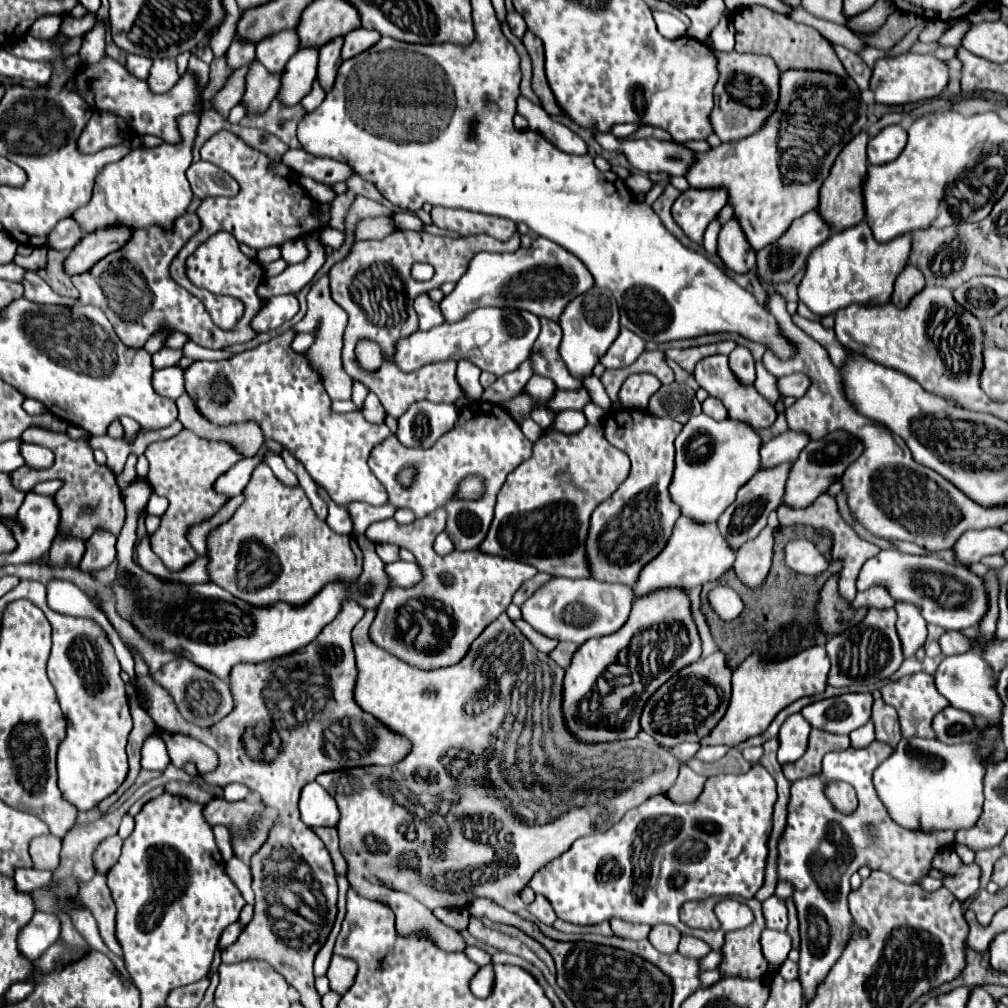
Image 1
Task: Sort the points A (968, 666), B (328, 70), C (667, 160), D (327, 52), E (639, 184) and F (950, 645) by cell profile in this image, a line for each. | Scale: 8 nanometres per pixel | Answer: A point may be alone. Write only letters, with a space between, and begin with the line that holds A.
A
B D
C
E
F

